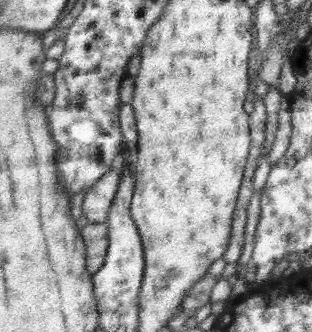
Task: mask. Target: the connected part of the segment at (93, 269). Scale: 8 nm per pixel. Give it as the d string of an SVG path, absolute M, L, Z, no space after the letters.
M106 222L88 223L81 230L84 246L86 246L86 271L94 275L104 263L108 250L108 228Z

